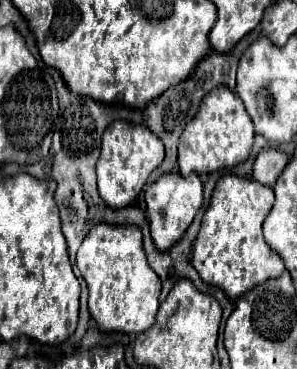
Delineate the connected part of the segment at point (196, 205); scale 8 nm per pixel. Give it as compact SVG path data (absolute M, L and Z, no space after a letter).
M178 171L160 175L160 179L154 181L146 189L146 205L148 205L148 221L150 221L152 241L156 243L156 249L166 251L184 235L184 231L192 223L196 211L200 209L200 205L202 205L202 181L196 173L190 173L188 177L182 177Z

